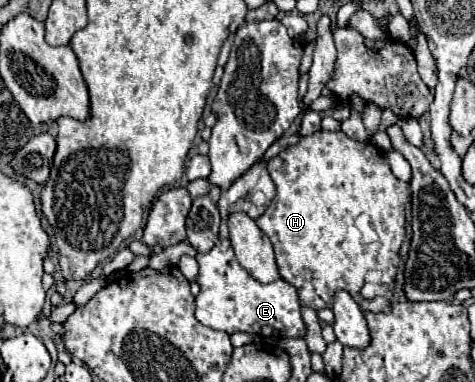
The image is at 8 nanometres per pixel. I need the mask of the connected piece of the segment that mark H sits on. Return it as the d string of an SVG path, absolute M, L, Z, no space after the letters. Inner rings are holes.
M321 129L321 131L317 131L317 133L309 135L309 137L303 137L297 145L291 145L291 147L287 147L285 151L281 151L277 157L273 157L273 159L269 161L269 167L267 167L267 169L269 169L269 173L271 173L273 181L275 181L277 195L275 195L275 199L271 201L271 207L265 211L265 215L257 219L257 225L259 225L259 229L261 229L263 233L267 233L267 237L273 241L273 249L275 249L279 273L281 273L281 277L283 277L287 283L291 283L291 285L297 289L301 305L307 305L307 307L311 307L311 309L315 309L315 311L325 309L325 307L333 307L335 293L343 289L343 291L349 291L349 293L351 293L351 297L359 303L359 307L361 307L363 311L383 311L383 313L387 313L387 311L391 309L389 299L393 297L393 285L395 285L395 275L397 275L397 265L399 265L399 249L401 249L401 243L403 243L403 239L405 239L405 206L407 201L411 199L411 189L409 189L409 183L399 181L399 179L391 173L391 167L389 167L389 163L387 163L387 159L385 159L385 153L383 153L379 147L375 147L371 141L363 141L363 143L361 143L361 141L349 139L343 131L323 131L323 129ZM371 269L381 269L381 271L383 271L383 283L389 285L387 301L385 301L385 297L373 299L373 301L361 299L359 289L363 287L363 279L365 279L367 271L371 271Z

